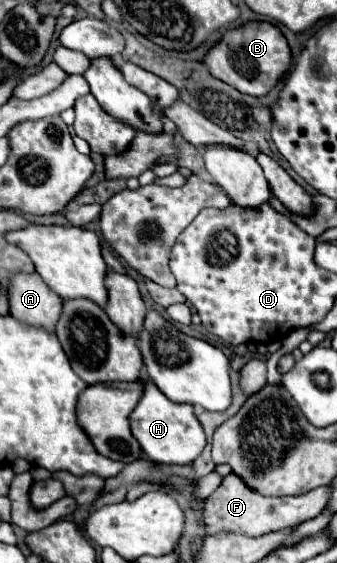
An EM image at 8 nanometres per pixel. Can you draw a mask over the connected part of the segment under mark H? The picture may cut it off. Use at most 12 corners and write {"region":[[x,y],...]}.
{"region":[[144,381],[128,419],[148,459],[192,463],[206,445],[192,405]]}

